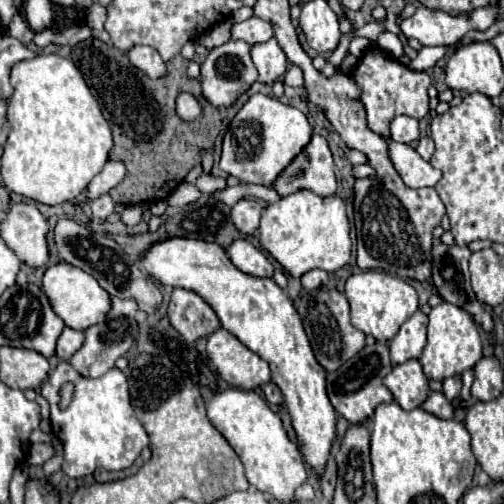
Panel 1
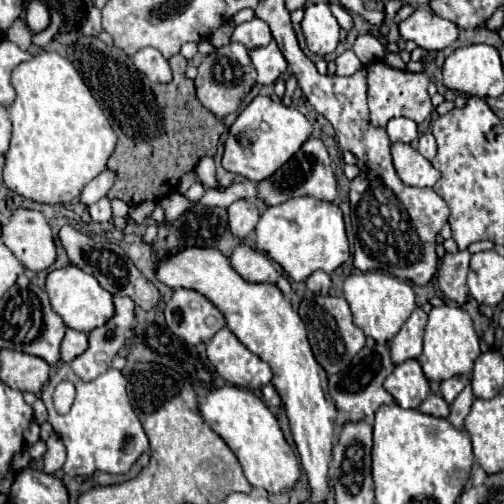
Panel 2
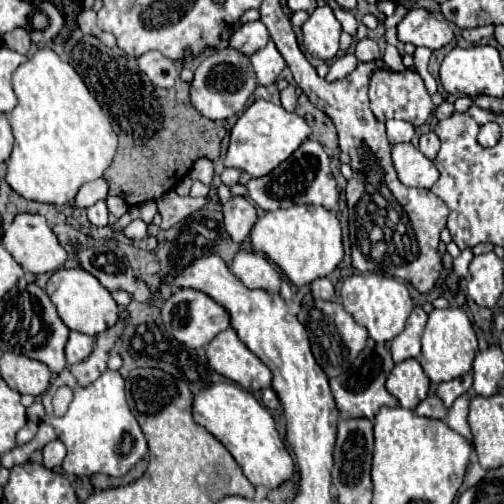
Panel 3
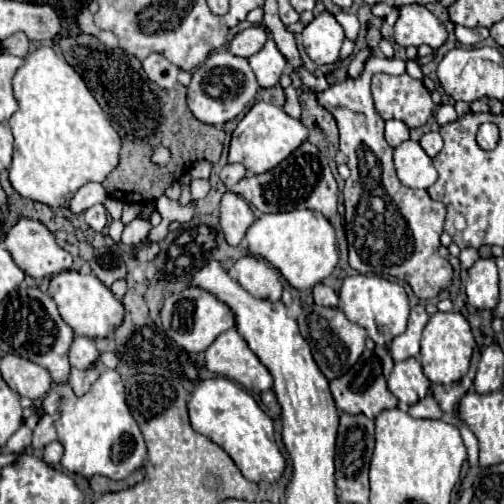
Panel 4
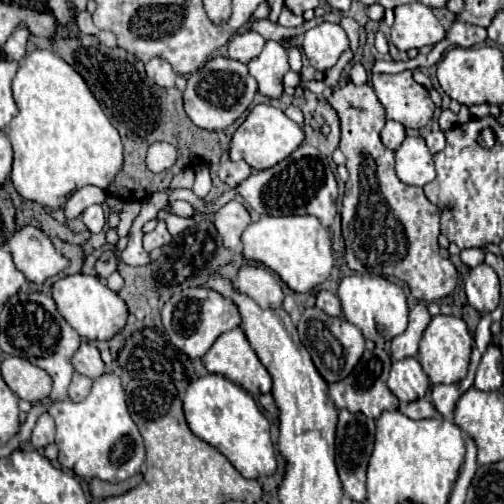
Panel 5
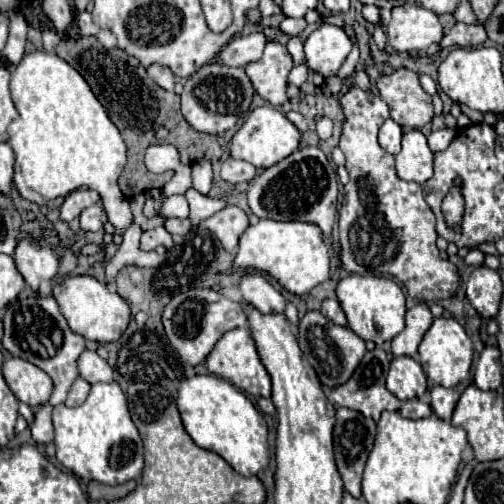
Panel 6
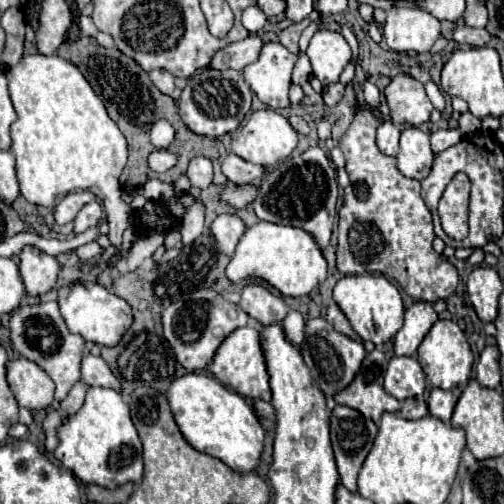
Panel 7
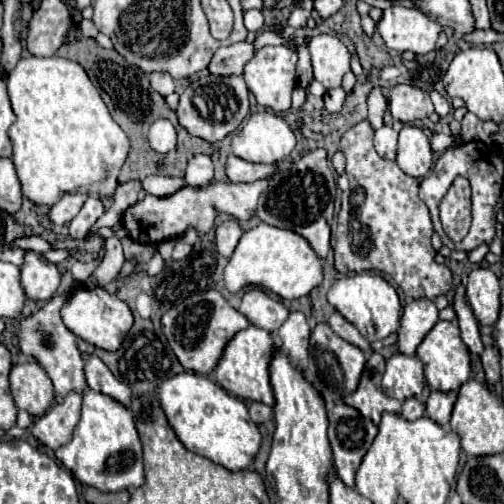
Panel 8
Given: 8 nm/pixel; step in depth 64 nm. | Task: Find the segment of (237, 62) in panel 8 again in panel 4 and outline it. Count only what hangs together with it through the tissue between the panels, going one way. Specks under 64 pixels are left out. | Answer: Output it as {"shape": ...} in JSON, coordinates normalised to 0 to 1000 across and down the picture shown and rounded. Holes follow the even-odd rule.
{"shape":[[[496,52],[496,56],[472,63],[460,75],[456,103],[468,107],[468,111],[492,115],[492,111],[508,107],[528,87],[528,79],[532,79],[532,67],[528,67],[528,60],[520,52]]]}

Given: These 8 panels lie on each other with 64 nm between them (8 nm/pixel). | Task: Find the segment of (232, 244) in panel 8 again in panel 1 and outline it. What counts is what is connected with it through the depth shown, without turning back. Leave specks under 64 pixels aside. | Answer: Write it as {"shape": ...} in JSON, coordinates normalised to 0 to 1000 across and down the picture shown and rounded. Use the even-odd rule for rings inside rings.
{"shape":[[[480,393],[460,409],[460,437],[480,464],[504,464],[516,448],[520,405],[504,393]]]}

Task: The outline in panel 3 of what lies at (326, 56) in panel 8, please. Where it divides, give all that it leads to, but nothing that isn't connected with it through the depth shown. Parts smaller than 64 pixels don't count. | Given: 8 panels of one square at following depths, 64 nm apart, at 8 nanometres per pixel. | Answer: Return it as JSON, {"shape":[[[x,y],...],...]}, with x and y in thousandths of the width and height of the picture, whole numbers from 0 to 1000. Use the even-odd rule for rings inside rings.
{"shape":[[[651,8],[627,12],[599,52],[603,95],[639,119],[655,119],[671,103],[671,75],[679,63],[675,44]]]}

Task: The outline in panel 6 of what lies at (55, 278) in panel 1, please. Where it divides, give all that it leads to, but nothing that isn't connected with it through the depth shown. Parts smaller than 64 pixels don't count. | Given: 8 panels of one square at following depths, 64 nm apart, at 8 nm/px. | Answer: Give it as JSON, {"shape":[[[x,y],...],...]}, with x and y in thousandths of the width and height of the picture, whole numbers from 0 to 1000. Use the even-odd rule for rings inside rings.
{"shape":[[[135,548],[119,563],[107,567],[107,591],[119,607],[123,627],[131,631],[143,659],[167,667],[171,675],[210,683],[226,679],[242,667],[258,639],[258,611],[254,603],[222,579],[206,560],[194,560],[183,548]]]}

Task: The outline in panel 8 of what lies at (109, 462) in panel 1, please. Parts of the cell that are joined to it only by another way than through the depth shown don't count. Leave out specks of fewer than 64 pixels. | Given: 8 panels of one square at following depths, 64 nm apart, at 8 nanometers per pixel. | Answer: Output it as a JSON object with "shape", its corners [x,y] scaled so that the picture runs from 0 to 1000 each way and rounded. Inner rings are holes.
{"shape":[[[171,774],[163,825],[147,845],[147,865],[135,881],[111,893],[111,909],[163,956],[206,976],[234,976],[242,968],[274,968],[286,960],[282,885],[266,849],[262,817],[234,794]]]}

